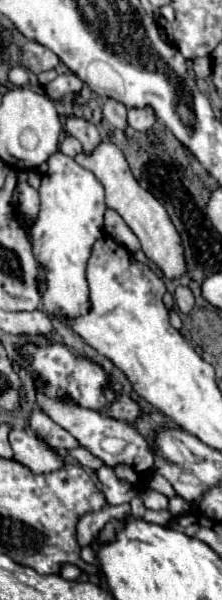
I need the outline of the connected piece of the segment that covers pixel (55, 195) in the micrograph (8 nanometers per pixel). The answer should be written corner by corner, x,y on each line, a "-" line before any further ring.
55,152
47,160
47,172
43,174
39,196
41,196
41,210
37,216
35,226
31,228
33,240
33,254
47,270
47,288
43,294
43,310
55,316
81,316
89,310
89,290
85,280
85,264
91,254
91,246
97,238
103,236
103,216
105,216
105,192
101,182
93,176
93,172
79,166
71,156

